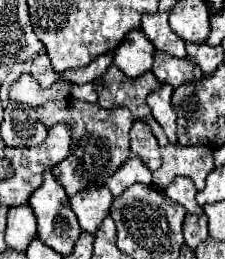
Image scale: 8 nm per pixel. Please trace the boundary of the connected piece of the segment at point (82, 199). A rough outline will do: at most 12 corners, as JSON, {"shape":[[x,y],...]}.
{"shape":[[106,185],[82,189],[70,197],[80,227],[96,233],[110,213]]}

